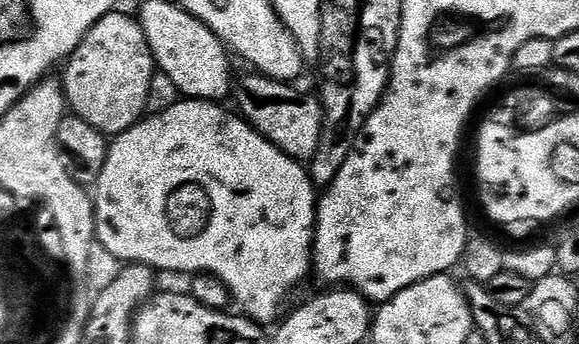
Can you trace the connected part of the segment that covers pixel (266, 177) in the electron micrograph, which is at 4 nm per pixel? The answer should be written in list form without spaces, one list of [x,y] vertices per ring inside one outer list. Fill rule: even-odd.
[[[184,98],[166,108],[166,112],[148,114],[126,132],[115,135],[108,147],[106,164],[94,183],[94,205],[96,242],[104,245],[108,252],[120,258],[124,264],[140,263],[151,266],[156,272],[169,270],[172,274],[188,274],[187,276],[212,274],[226,284],[235,305],[240,305],[239,309],[247,317],[261,324],[269,324],[268,322],[272,321],[275,323],[281,317],[280,309],[283,308],[284,301],[291,296],[292,289],[310,274],[314,266],[318,190],[312,184],[311,173],[296,159],[283,154],[273,142],[266,141],[239,113],[231,114],[219,101],[205,102],[202,98]]]

